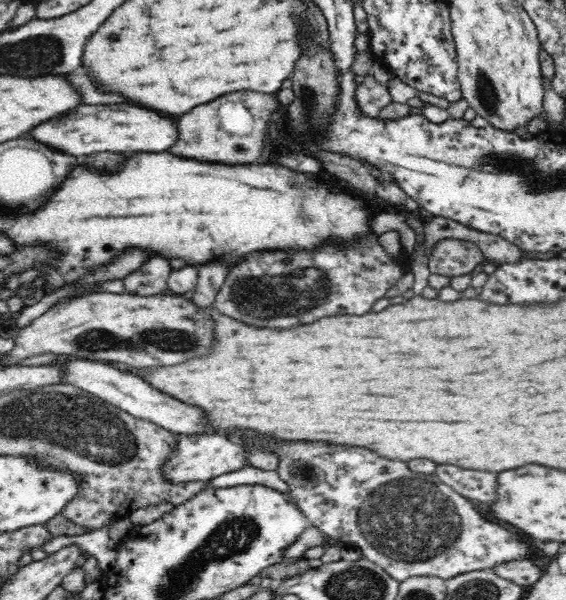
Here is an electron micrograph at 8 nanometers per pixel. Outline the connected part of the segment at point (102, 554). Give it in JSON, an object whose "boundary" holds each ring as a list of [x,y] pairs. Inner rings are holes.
{"boundary":[[[101,528],[81,535],[59,535],[52,537],[38,548],[49,555],[61,550],[62,547],[77,545],[81,553],[96,557],[101,569],[106,571],[113,567],[118,559],[114,538],[108,530],[107,528]]]}

